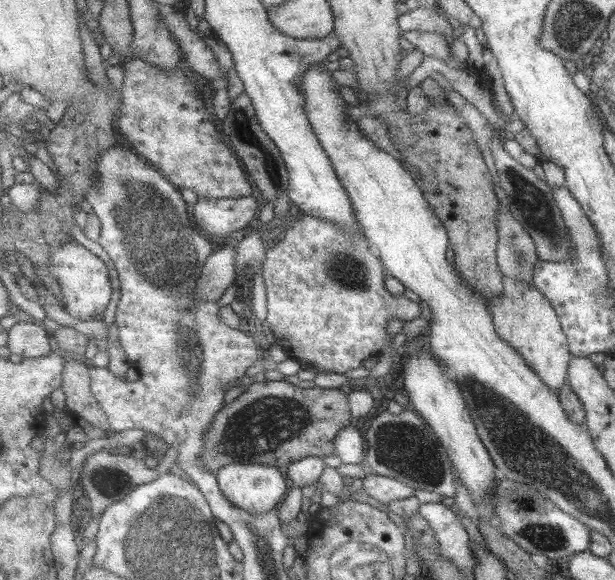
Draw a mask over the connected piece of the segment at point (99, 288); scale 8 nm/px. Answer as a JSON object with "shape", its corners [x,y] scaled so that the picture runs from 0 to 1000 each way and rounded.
{"shape":[[[115,416],[85,438],[83,466],[96,481],[106,512],[104,529],[117,547],[130,553],[146,553],[146,550],[163,548],[172,536],[185,505],[179,467],[172,453],[159,440],[153,440],[146,429],[140,429],[137,422],[124,416]]]}

